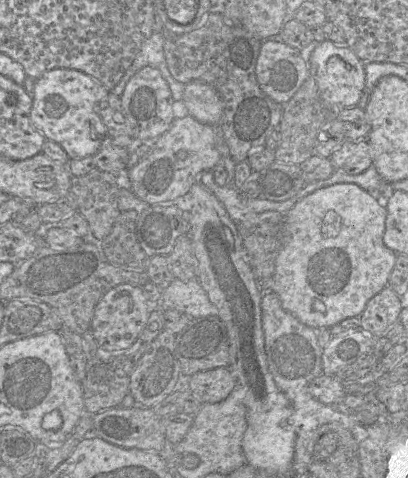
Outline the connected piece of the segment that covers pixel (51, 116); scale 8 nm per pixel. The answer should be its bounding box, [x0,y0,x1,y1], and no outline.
[31,68,110,159]

